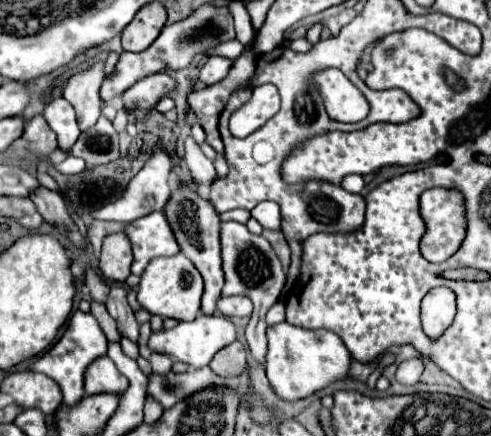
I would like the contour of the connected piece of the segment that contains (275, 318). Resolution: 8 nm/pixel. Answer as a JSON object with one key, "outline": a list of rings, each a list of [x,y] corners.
{"outline":[[[278,300],[278,302],[268,310],[268,314],[266,314],[266,324],[268,324],[268,326],[274,326],[276,322],[282,322],[282,320],[284,320],[284,308],[286,308],[284,300]]]}

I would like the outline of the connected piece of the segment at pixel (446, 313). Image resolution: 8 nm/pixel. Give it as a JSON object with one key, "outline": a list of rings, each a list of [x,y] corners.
{"outline":[[[432,288],[422,300],[422,326],[430,338],[438,338],[454,320],[456,296],[450,288]]]}

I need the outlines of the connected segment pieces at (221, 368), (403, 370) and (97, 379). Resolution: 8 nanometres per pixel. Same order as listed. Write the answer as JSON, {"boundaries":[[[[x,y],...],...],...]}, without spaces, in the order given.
{"boundaries":[[[[238,340],[234,344],[228,344],[226,348],[222,348],[222,352],[218,352],[218,356],[214,356],[210,368],[222,378],[238,378],[246,368],[244,346]]],[[[416,358],[416,360],[406,360],[406,362],[398,365],[395,374],[396,379],[400,384],[404,384],[404,386],[414,386],[414,384],[418,382],[420,374],[422,374],[422,368],[424,368],[424,364],[422,364],[420,358]]],[[[102,356],[100,360],[94,360],[94,364],[88,366],[88,372],[84,376],[84,390],[86,394],[98,394],[98,392],[126,392],[128,388],[126,376],[118,372],[114,362],[108,356]]]]}

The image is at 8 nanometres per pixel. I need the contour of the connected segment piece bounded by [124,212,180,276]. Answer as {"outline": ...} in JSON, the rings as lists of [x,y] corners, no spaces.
{"outline":[[[152,212],[126,226],[126,236],[132,244],[134,262],[132,274],[140,276],[146,264],[158,256],[174,256],[180,252],[174,234],[164,218],[164,212]]]}

